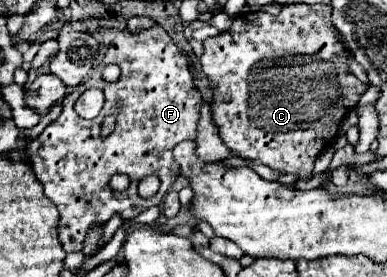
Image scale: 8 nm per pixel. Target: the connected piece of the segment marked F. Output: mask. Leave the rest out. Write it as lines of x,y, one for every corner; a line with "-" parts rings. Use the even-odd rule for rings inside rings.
160,25
138,33
128,29
118,31
100,69
64,97
60,117
28,143
28,153
34,163
32,169
44,185
46,197
52,199
60,211
58,233
66,253
82,249
84,233
92,221
108,221
114,213
120,213
124,219
134,219
144,209
160,205
180,173
180,167
172,159
172,147
184,139
196,137
202,95
194,87
186,55
-
110,63
116,63
122,71
116,83
108,83
100,77
100,69
-
88,87
102,89
106,101
96,119
82,123
72,107
-
106,115
116,115
116,129
110,137
100,139
100,123
-
114,173
126,173
130,177
132,183
126,191
118,193
108,187
-
148,175
156,175
162,185
156,195
142,199
138,195
138,183

